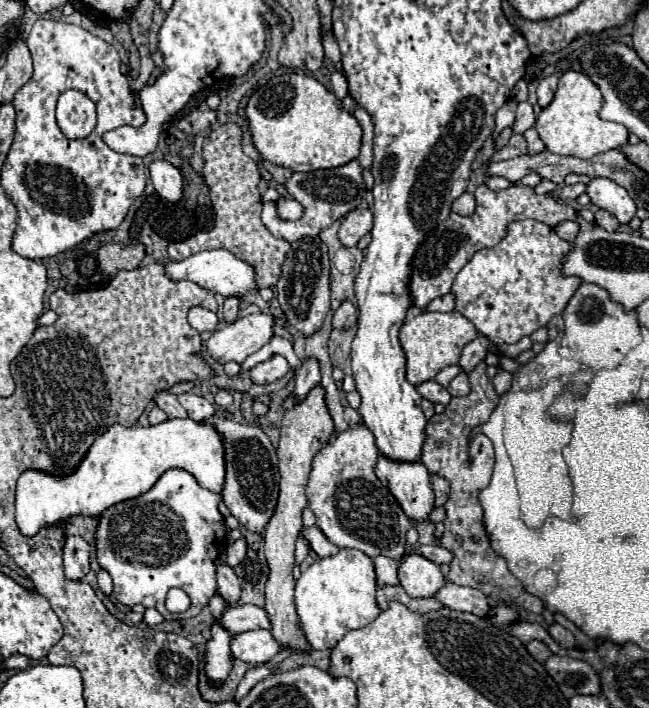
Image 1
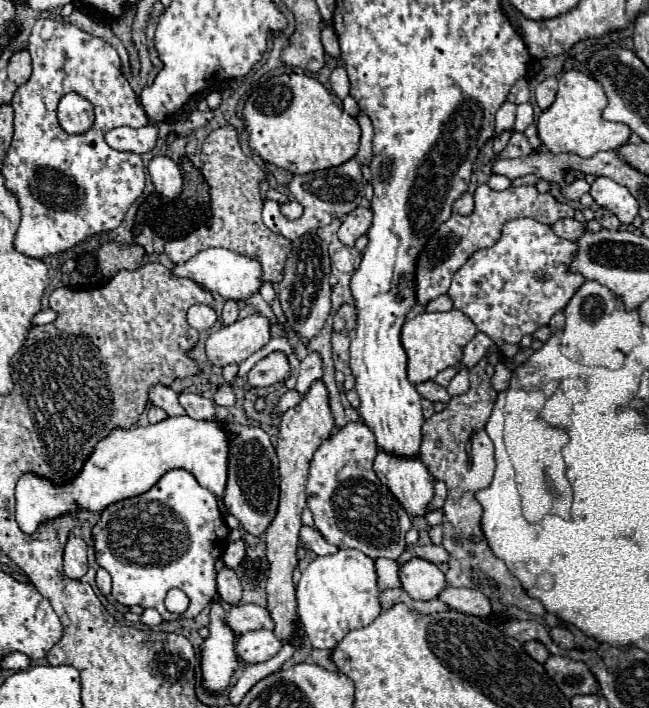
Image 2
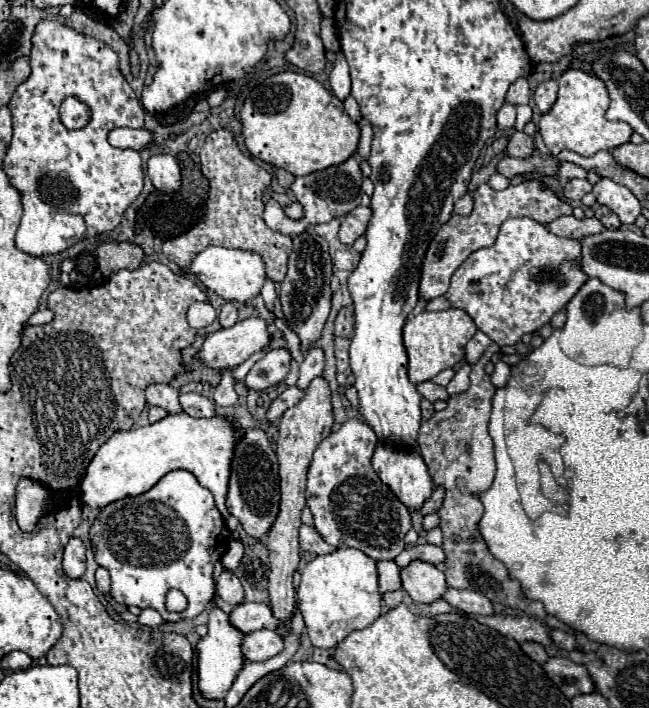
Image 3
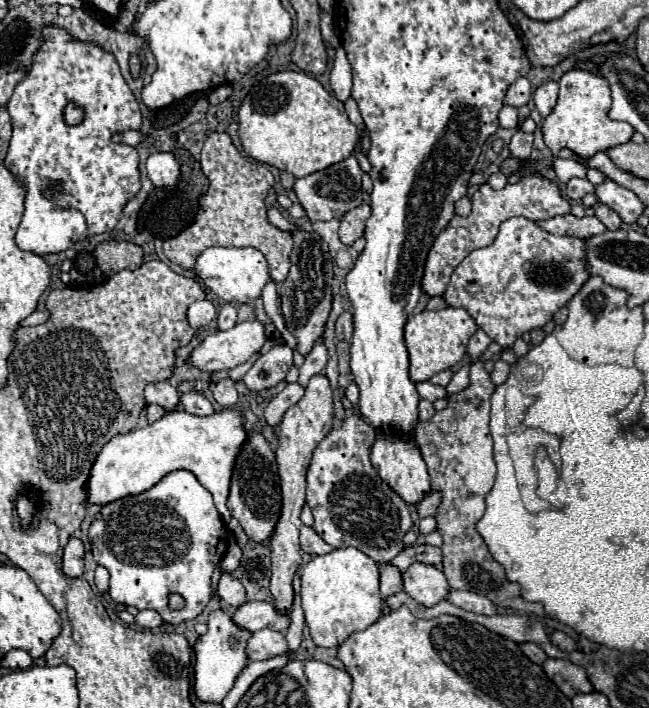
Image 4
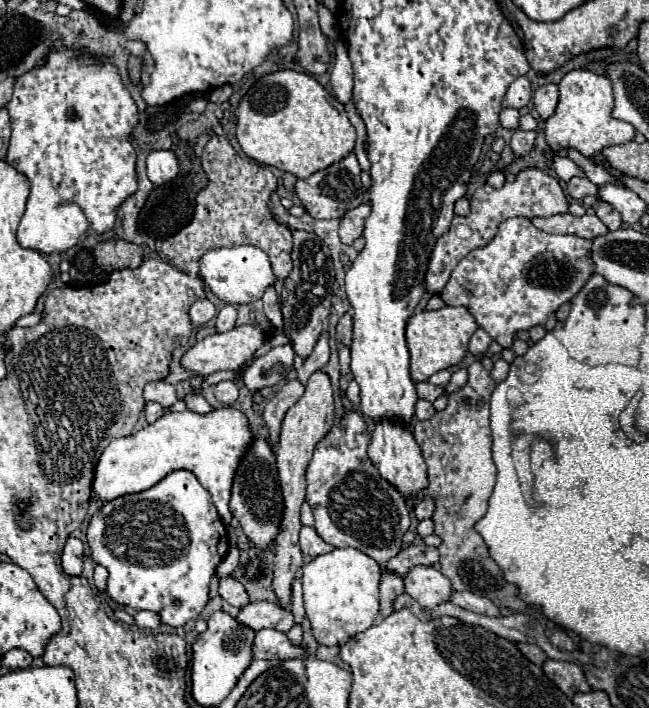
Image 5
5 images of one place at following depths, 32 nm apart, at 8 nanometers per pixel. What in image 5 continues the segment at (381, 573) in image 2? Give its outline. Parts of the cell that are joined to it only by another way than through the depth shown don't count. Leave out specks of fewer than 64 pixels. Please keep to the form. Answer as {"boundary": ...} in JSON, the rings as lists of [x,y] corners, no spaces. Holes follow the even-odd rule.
{"boundary":[[[382,568],[382,580],[380,580],[380,614],[388,616],[392,612],[392,600],[404,592],[404,582],[400,576],[396,576],[396,572],[384,572]]]}

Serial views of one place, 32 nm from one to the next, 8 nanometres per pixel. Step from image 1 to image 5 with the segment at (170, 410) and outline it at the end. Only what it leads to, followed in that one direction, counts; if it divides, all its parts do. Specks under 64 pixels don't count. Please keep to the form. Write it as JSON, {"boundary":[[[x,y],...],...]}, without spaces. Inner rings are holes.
{"boundary":[[[164,380],[160,382],[150,382],[146,388],[144,388],[144,398],[148,402],[158,402],[162,404],[166,410],[178,402],[178,396],[176,396],[176,388]]]}

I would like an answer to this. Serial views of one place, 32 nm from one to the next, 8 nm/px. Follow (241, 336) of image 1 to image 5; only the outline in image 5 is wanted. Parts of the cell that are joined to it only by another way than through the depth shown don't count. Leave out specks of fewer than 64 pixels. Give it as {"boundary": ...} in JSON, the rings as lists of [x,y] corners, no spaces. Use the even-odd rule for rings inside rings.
{"boundary":[[[242,324],[236,326],[228,332],[216,332],[212,336],[206,336],[202,342],[198,342],[196,346],[192,346],[184,358],[182,358],[182,366],[186,370],[198,372],[198,374],[212,374],[218,370],[236,370],[240,368],[246,360],[252,358],[252,354],[264,344],[264,330],[258,324]]]}

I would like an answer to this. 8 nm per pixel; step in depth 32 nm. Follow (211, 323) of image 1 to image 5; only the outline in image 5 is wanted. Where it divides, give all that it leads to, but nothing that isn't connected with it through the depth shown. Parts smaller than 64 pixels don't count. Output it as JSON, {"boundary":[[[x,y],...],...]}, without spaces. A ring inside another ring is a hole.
{"boundary":[[[198,300],[198,302],[194,302],[192,308],[190,308],[192,326],[204,326],[204,324],[210,322],[214,316],[216,316],[216,308],[214,308],[214,304],[210,304],[210,302],[206,302],[206,300]]]}

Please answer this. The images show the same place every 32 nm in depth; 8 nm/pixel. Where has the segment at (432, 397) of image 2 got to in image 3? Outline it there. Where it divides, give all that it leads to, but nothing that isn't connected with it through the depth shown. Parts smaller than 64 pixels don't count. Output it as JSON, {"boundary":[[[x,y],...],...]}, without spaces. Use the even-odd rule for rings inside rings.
{"boundary":[[[422,382],[422,384],[418,384],[416,388],[418,388],[420,396],[426,398],[426,400],[430,400],[430,402],[436,402],[436,400],[444,400],[444,402],[446,402],[446,400],[448,400],[446,388],[444,388],[444,386],[438,386],[438,384],[434,384],[434,382]]]}

